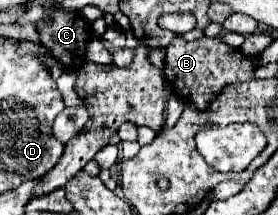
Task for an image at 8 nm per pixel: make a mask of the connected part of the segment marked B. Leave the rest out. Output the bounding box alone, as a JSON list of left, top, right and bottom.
[164,37,256,111]

